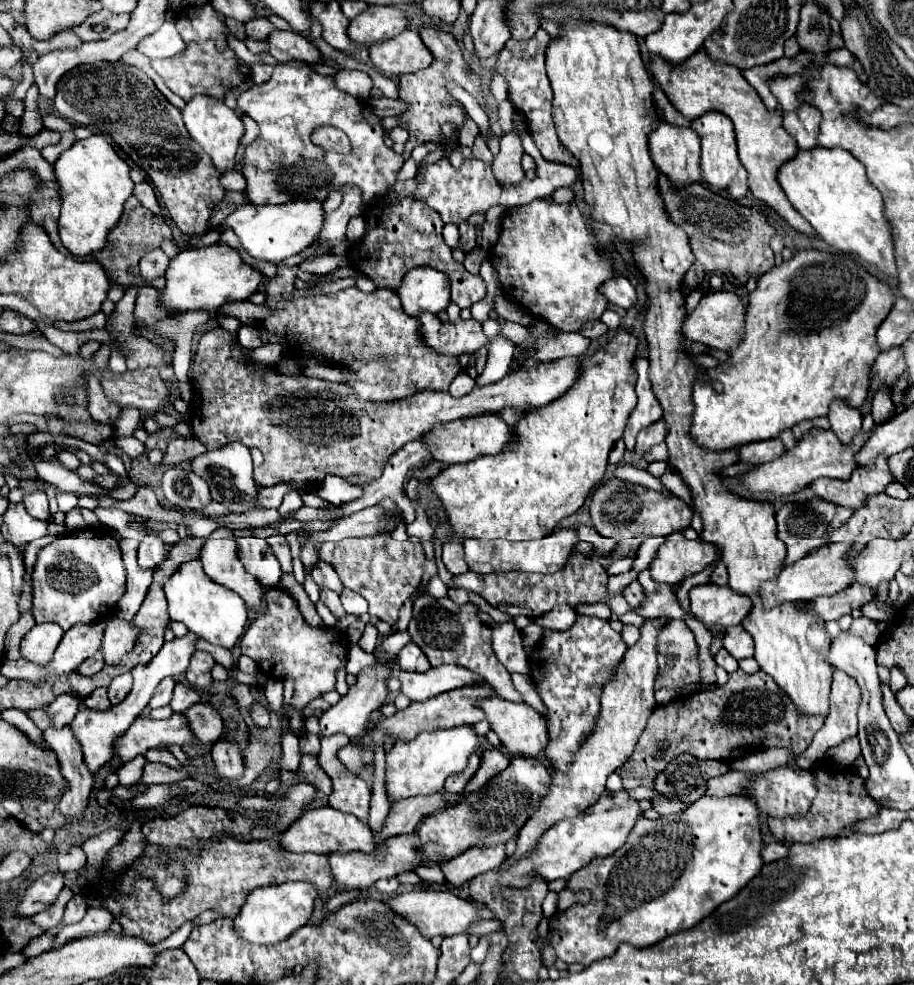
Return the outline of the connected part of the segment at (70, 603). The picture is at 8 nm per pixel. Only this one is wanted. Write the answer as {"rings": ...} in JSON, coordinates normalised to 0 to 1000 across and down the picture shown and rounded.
{"rings":[[[81,540],[79,544],[61,546],[42,560],[42,569],[37,573],[35,615],[39,631],[59,631],[68,640],[77,640],[81,634],[109,631],[125,623],[136,601],[138,577],[131,566],[129,548],[120,542],[103,544],[98,540]]]}

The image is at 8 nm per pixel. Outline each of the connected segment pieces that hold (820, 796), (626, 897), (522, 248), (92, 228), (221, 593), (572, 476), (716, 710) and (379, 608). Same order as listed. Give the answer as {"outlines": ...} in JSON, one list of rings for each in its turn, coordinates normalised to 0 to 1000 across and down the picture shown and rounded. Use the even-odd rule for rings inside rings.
{"outlines":[[[[912,784],[906,794],[897,794],[893,790],[893,802],[893,810],[888,812],[888,818],[880,828],[840,830],[840,841],[851,855],[886,857],[906,849],[917,851],[921,847],[934,847],[932,837],[937,837],[937,832],[947,832],[950,828],[958,828],[958,824],[963,824],[963,816],[958,816],[958,812],[952,812],[950,804],[945,802],[943,788],[934,784]]],[[[814,806],[792,810],[768,808],[751,822],[724,828],[720,832],[709,832],[702,828],[702,832],[694,837],[681,861],[676,861],[670,869],[648,873],[621,893],[624,904],[643,904],[646,916],[626,918],[621,924],[611,926],[611,936],[602,936],[602,942],[606,944],[604,960],[611,973],[619,979],[632,977],[643,981],[652,975],[670,971],[678,956],[707,962],[733,948],[757,942],[790,916],[803,912],[834,883],[836,849],[832,837],[832,820],[827,820],[827,814]]],[[[586,201],[575,209],[554,215],[547,242],[538,252],[538,268],[547,280],[547,288],[558,303],[573,309],[573,313],[615,337],[632,337],[641,327],[656,325],[665,315],[665,305],[656,298],[656,288],[674,282],[674,268],[667,256],[654,254],[643,227],[639,225],[630,207],[606,207],[602,201]]],[[[112,136],[94,142],[83,142],[77,152],[68,154],[59,166],[61,183],[68,195],[66,242],[81,260],[98,260],[109,256],[116,248],[118,236],[129,227],[136,205],[147,195],[142,169],[127,156]]],[[[208,569],[199,573],[193,579],[193,583],[179,593],[179,601],[184,607],[186,629],[204,634],[204,638],[212,642],[217,648],[223,648],[234,656],[254,658],[258,650],[265,646],[269,629],[271,629],[267,609],[258,601],[232,591],[223,583],[219,569]]],[[[676,335],[661,353],[637,365],[635,384],[619,402],[593,412],[591,416],[575,418],[575,422],[562,432],[565,447],[554,455],[554,459],[543,463],[523,463],[508,471],[495,471],[470,487],[468,495],[479,504],[497,546],[589,548],[591,544],[606,540],[613,528],[628,522],[639,512],[643,502],[661,487],[665,461],[672,449],[681,445],[687,422],[696,412],[691,378],[694,357],[696,343],[685,335]]],[[[805,680],[796,684],[792,696],[759,703],[753,709],[740,709],[729,717],[718,717],[687,772],[687,780],[678,780],[678,788],[685,800],[713,798],[718,786],[753,761],[764,772],[796,774],[814,770],[829,759],[849,757],[860,759],[867,765],[877,765],[899,735],[899,727],[873,725],[867,711],[834,680],[827,684]]],[[[414,540],[400,546],[357,550],[348,558],[350,558],[350,569],[361,571],[365,575],[374,593],[403,609],[405,613],[403,623],[422,629],[429,636],[435,629],[440,613],[457,597],[466,573],[466,562],[462,552],[451,552],[446,548],[435,550],[429,546],[427,540]]]]}

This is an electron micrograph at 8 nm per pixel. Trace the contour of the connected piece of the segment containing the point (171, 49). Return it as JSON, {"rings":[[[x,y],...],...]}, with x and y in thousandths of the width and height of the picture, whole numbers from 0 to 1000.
{"rings":[[[179,22],[166,37],[160,37],[153,45],[151,51],[160,55],[162,59],[188,59],[197,53],[201,53],[201,41],[193,32],[190,22]]]}

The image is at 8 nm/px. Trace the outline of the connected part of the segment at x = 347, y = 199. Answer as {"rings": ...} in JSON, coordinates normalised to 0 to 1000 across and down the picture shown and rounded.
{"rings":[[[379,189],[370,195],[363,195],[354,205],[354,227],[348,238],[348,244],[359,246],[359,256],[379,256],[379,227],[385,219],[396,217],[394,195],[387,189]]]}

